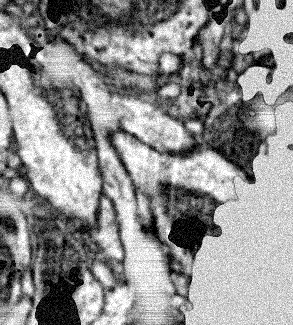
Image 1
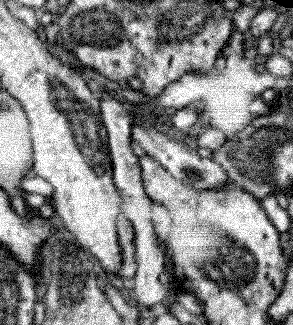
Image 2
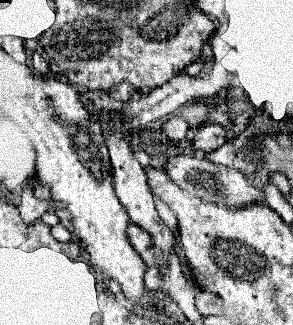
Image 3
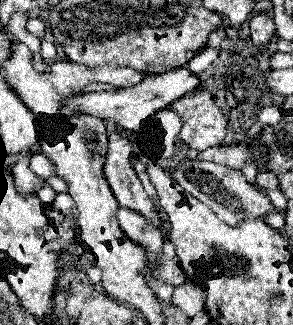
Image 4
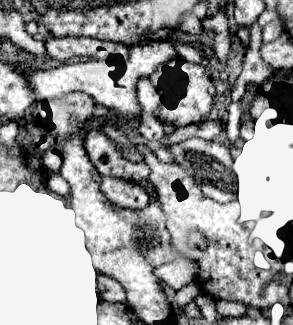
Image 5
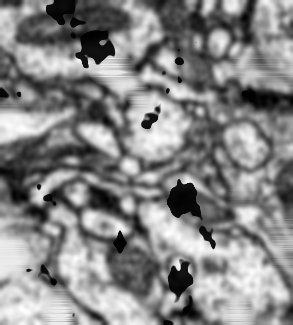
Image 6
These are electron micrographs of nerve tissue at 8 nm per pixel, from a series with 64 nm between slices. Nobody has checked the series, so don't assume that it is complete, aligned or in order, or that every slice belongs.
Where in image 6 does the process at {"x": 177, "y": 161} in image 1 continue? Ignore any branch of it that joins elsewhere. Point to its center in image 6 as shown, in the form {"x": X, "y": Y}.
{"x": 236, "y": 283}

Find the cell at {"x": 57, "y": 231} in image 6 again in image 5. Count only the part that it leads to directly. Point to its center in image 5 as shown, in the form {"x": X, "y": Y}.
{"x": 56, "y": 182}

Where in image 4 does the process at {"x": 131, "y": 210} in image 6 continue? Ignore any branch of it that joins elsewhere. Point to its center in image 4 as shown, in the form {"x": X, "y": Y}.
{"x": 120, "y": 167}

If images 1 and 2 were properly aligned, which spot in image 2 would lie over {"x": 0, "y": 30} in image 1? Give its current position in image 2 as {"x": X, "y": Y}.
{"x": 23, "y": 45}

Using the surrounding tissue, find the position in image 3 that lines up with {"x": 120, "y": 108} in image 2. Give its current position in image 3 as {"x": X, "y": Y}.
{"x": 116, "y": 119}

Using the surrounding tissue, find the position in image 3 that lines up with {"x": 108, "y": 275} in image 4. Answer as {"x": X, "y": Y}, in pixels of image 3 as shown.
{"x": 124, "y": 288}

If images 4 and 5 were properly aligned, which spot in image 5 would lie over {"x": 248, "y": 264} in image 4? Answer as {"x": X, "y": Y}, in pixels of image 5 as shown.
{"x": 234, "y": 236}

